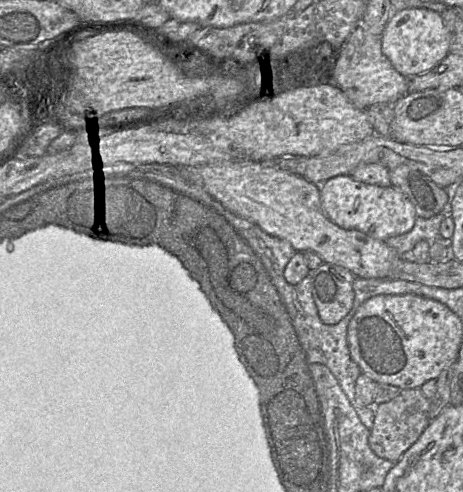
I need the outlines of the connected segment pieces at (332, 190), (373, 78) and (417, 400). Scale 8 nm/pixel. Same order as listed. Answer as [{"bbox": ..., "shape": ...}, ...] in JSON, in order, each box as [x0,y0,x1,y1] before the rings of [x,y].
[{"bbox":[320,175,417,241],"shape":[[[338,175],[322,183],[320,199],[324,214],[336,225],[359,230],[382,241],[409,232],[417,218],[413,204],[400,190],[392,185],[382,187],[366,184],[350,175]]]},{"bbox":[323,22,409,109],"shape":[[[362,22],[337,50],[337,57],[323,70],[323,80],[337,85],[351,103],[367,109],[377,103],[395,103],[409,92],[409,79],[400,74],[382,52],[382,35],[372,34]]]},{"bbox":[369,388,431,462],"shape":[[[420,388],[404,389],[388,402],[375,404],[375,418],[369,435],[369,445],[379,457],[397,462],[419,438],[431,422],[429,418],[430,401]]]}]

